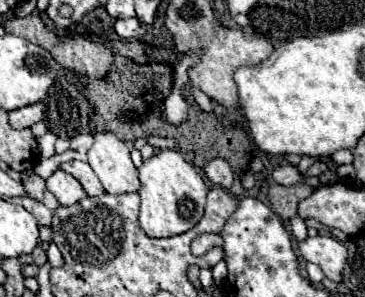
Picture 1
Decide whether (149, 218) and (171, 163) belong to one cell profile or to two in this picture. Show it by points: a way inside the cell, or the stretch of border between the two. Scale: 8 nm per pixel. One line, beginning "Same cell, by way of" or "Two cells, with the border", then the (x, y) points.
Same cell, by way of (154, 220), (151, 202)

